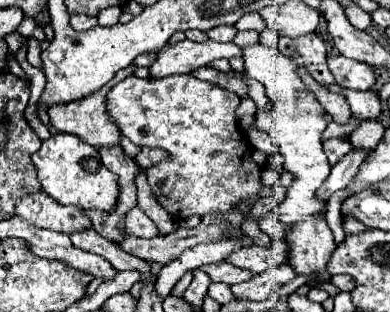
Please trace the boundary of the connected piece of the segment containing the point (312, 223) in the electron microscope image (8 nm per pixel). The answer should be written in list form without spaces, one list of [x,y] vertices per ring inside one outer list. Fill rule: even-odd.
[[[262,44],[244,48],[244,70],[250,78],[266,86],[266,94],[276,106],[276,122],[268,134],[284,158],[284,168],[296,176],[294,184],[288,188],[284,202],[276,208],[278,218],[282,222],[294,224],[294,228],[286,234],[286,240],[290,242],[288,264],[292,264],[292,268],[298,274],[310,276],[308,286],[330,282],[332,274],[328,274],[328,258],[336,250],[336,244],[326,220],[316,218],[324,202],[314,196],[314,192],[322,186],[322,182],[330,174],[330,164],[322,150],[322,138],[320,138],[328,124],[324,118],[324,110],[318,104],[316,96],[306,90],[300,76],[296,74],[296,62],[282,56],[278,48],[266,48]]]

